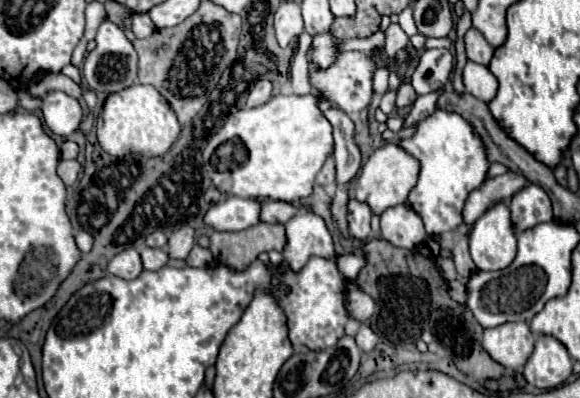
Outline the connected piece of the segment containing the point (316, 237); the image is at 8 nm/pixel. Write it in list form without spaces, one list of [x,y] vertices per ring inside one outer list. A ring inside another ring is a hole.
[[[299,212],[285,224],[287,228],[287,248],[283,252],[285,264],[291,270],[301,270],[311,256],[333,258],[333,238],[321,216],[313,212]]]

